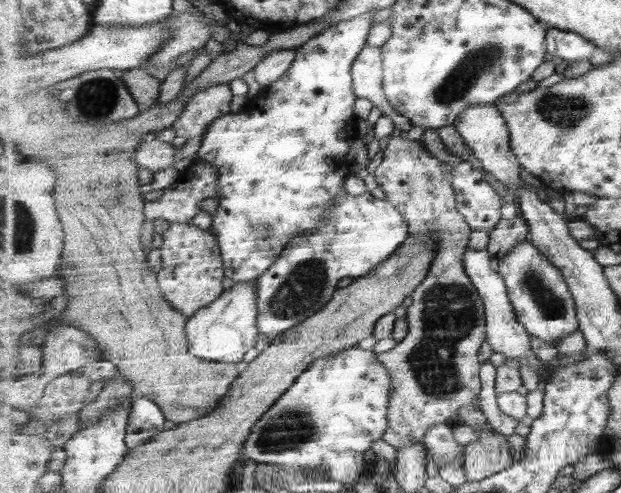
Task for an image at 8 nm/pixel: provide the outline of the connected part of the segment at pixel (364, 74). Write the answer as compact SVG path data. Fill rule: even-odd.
M367 44L352 66L355 94L370 99L375 107L380 107L386 117L396 121L396 127L400 127L402 131L410 131L414 126L412 121L400 115L383 92L383 73L383 49Z

